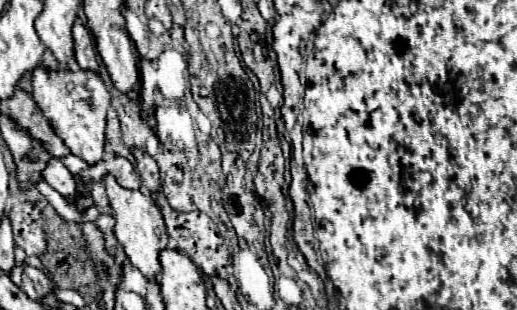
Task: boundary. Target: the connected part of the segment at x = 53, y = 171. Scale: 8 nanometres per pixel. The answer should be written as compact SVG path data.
M52 159L48 163L48 167L44 171L44 179L60 195L74 195L74 191L76 191L76 179L74 179L74 175L58 159Z

